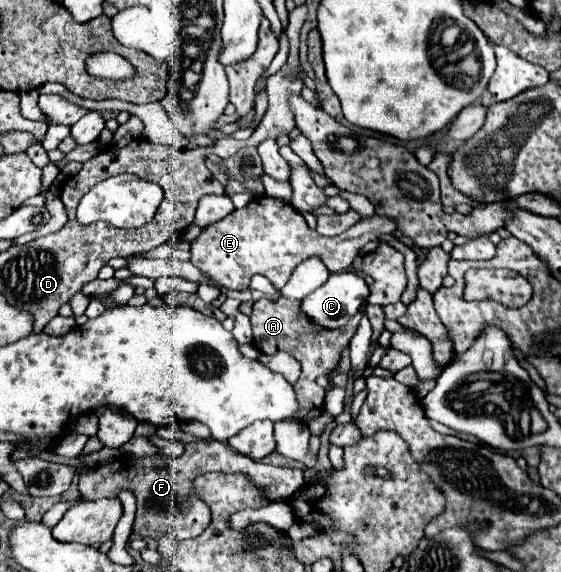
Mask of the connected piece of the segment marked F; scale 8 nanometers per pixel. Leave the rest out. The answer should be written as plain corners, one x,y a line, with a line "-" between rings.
225,441
211,443
189,443
181,457
167,463
167,457
155,453
151,457
131,457
121,455
111,463
91,467
79,477
79,493
83,499
97,501
103,497
117,497
123,489
129,489
137,499
137,517
133,533
139,537
159,539
163,533
171,533
177,541
201,535
211,523
211,509
197,497
193,481
205,473
243,473
253,479
257,487
265,487
265,497
273,501
283,501
303,487
303,469
283,469
249,459
247,455
235,453

